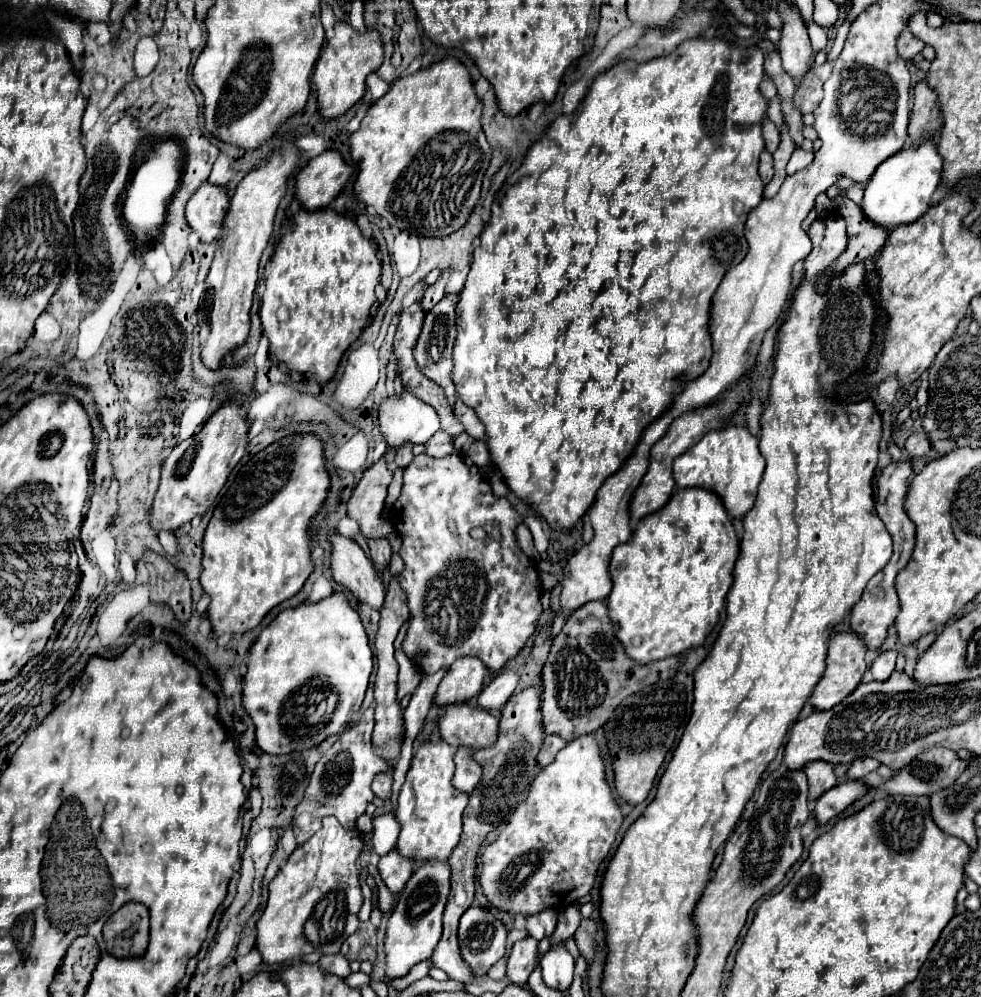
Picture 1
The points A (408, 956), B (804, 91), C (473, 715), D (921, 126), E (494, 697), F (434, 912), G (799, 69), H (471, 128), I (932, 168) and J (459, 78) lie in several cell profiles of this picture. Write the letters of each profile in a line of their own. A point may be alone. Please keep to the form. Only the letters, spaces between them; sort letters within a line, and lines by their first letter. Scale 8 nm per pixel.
A F
B
C
D
E
G
H J
I

